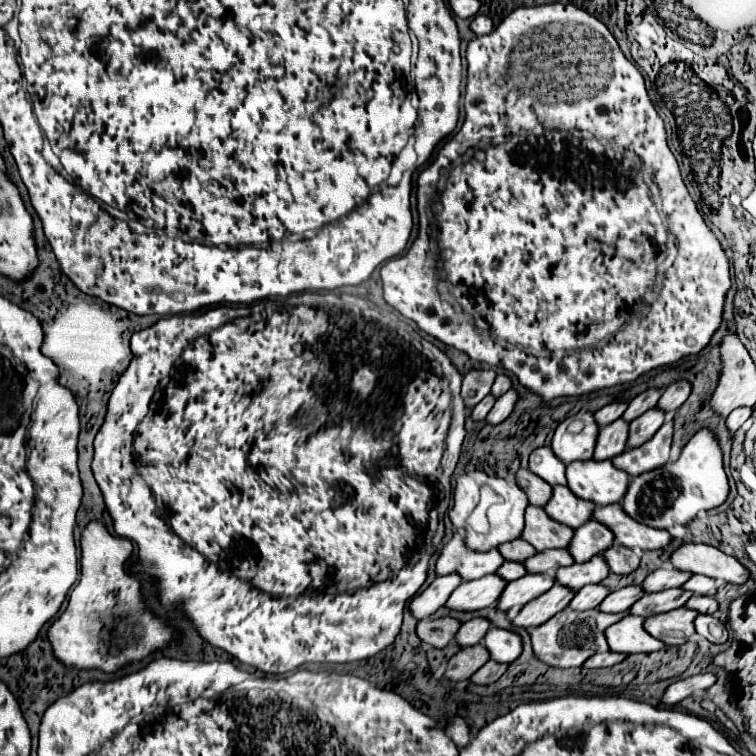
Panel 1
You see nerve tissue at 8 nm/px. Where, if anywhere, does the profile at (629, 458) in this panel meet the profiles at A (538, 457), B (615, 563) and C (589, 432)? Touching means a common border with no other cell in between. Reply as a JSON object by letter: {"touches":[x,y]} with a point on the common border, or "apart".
{"A":"apart","B":"apart","C":"apart"}

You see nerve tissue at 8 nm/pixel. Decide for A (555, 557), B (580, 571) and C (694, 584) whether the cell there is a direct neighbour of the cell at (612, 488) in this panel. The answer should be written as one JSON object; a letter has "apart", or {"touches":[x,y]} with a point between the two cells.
{"A":"apart","B":"apart","C":"apart"}

